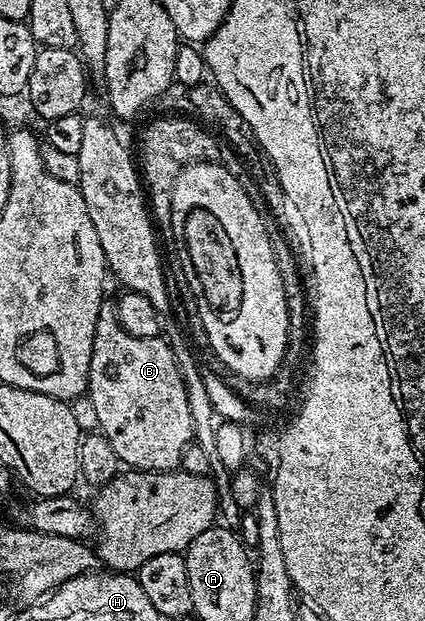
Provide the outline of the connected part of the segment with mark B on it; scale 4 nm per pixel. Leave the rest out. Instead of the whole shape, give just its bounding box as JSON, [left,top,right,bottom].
[87,306,194,472]

